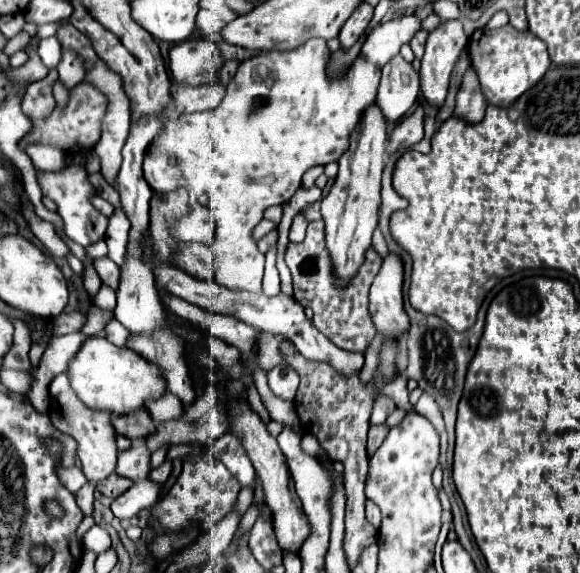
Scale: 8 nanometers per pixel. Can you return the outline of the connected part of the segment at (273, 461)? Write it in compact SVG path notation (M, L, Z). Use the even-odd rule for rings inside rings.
M245 401L233 403L231 405L231 413L233 413L231 433L235 433L235 435L241 437L243 445L247 449L247 455L249 455L249 459L251 459L257 475L261 477L267 507L273 511L273 517L275 517L277 541L279 541L279 545L281 545L283 551L299 555L305 539L311 535L311 525L305 523L303 507L299 505L299 499L297 499L297 495L293 491L293 483L291 483L291 477L289 477L289 465L285 461L285 455L281 453L277 441L273 437L269 437L265 423L259 419L257 413L251 411L251 407Z

